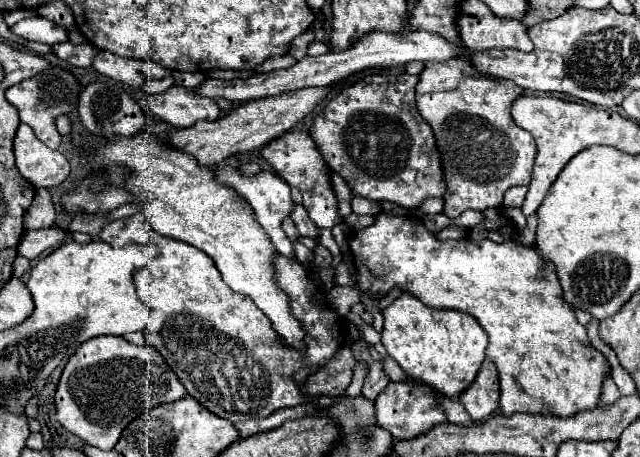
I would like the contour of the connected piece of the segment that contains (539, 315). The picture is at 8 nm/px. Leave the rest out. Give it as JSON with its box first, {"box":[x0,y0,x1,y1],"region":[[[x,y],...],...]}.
{"box":[349,213,611,419],"region":[[[387,213],[375,215],[375,223],[371,227],[353,233],[349,245],[357,265],[361,289],[385,295],[391,287],[401,287],[411,291],[419,301],[433,309],[457,309],[473,315],[479,321],[479,325],[489,335],[487,359],[491,359],[499,369],[499,409],[503,415],[543,413],[567,419],[579,411],[595,409],[599,405],[603,395],[603,381],[611,375],[609,361],[589,343],[587,329],[575,319],[571,305],[563,301],[563,291],[555,275],[555,267],[543,261],[535,249],[517,245],[513,241],[493,243],[483,239],[475,245],[463,239],[437,241],[421,219],[409,219],[407,215],[395,217]]]}

